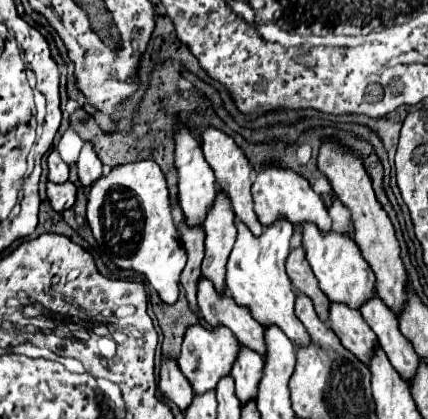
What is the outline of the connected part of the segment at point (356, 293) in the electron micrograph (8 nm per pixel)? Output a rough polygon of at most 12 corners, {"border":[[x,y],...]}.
{"border":[[314,223],[302,247],[330,301],[358,309],[376,277],[356,241]]}

